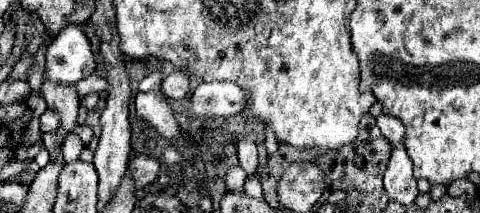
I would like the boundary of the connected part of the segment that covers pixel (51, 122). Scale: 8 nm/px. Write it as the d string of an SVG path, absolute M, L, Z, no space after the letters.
M46 110L40 118L40 130L42 132L54 132L58 126L60 126L60 114L52 112L52 110Z

